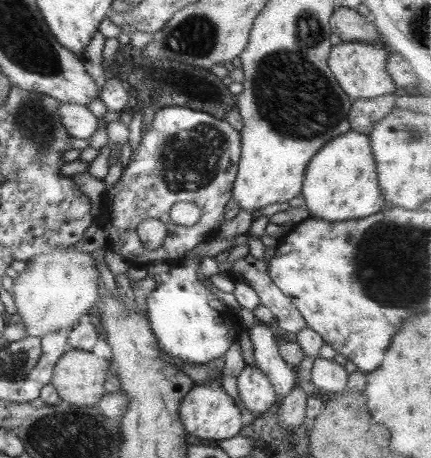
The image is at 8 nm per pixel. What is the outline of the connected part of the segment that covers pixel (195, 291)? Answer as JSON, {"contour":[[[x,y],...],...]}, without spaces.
{"contour":[[[199,258],[183,259],[180,266],[168,270],[161,283],[154,284],[145,296],[146,317],[155,335],[155,341],[163,353],[195,364],[205,364],[224,356],[231,343],[236,340],[235,324],[230,320],[223,302],[197,280]]]}

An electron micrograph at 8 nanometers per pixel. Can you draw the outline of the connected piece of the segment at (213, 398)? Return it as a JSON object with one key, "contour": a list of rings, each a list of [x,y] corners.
{"contour":[[[219,380],[194,384],[185,396],[182,396],[178,410],[177,415],[185,432],[199,439],[225,440],[242,430],[240,410],[234,400],[221,388]]]}

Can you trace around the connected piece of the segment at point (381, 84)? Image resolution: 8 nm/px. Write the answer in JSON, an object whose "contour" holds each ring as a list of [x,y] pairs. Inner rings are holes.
{"contour":[[[342,41],[342,43],[330,48],[327,66],[339,88],[351,101],[379,98],[386,94],[398,92],[385,69],[388,53],[389,50],[383,45]]]}

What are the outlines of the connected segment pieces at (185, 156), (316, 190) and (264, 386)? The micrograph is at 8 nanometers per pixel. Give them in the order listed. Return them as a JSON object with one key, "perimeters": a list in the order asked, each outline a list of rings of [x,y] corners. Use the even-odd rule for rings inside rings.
{"perimeters":[[[[181,107],[161,108],[159,112],[155,112],[151,124],[141,128],[139,146],[130,155],[119,179],[103,194],[103,207],[95,221],[107,234],[106,248],[119,254],[132,266],[145,266],[153,260],[183,259],[187,250],[195,248],[199,242],[209,240],[209,235],[219,231],[219,227],[225,221],[224,209],[231,198],[231,186],[237,174],[240,149],[239,132],[224,120],[215,120],[205,112],[193,112],[189,108]],[[174,202],[190,202],[199,208],[201,215],[195,226],[179,227],[169,221],[169,210]],[[149,218],[159,220],[166,227],[165,238],[161,246],[155,250],[147,250],[135,232],[135,228]]],[[[349,130],[327,142],[305,166],[300,194],[309,218],[341,222],[365,218],[379,212],[383,198],[377,188],[375,161],[368,136]]],[[[246,365],[236,378],[236,390],[245,409],[261,415],[273,409],[276,394],[269,379],[257,367]]]]}

